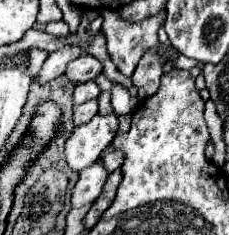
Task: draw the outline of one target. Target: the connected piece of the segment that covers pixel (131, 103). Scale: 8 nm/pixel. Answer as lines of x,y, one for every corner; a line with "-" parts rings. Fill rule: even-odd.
112,82
112,88
110,88
110,96
112,96
112,108
114,108
114,114
132,114
138,106
138,98
132,98
128,88
124,84
118,84
118,82

